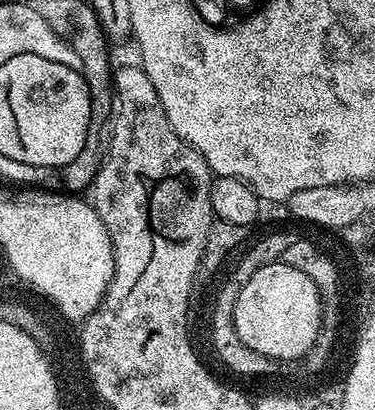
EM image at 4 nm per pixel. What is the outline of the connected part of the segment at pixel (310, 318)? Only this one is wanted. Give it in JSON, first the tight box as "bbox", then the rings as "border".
{"bbox":[233,262,325,362],"border":[[[280,262],[261,266],[261,270],[241,286],[233,322],[237,338],[241,338],[249,350],[257,350],[257,354],[265,354],[280,362],[302,361],[320,339],[323,315],[325,309],[317,286],[313,286],[305,274],[293,270],[293,266]]]}

